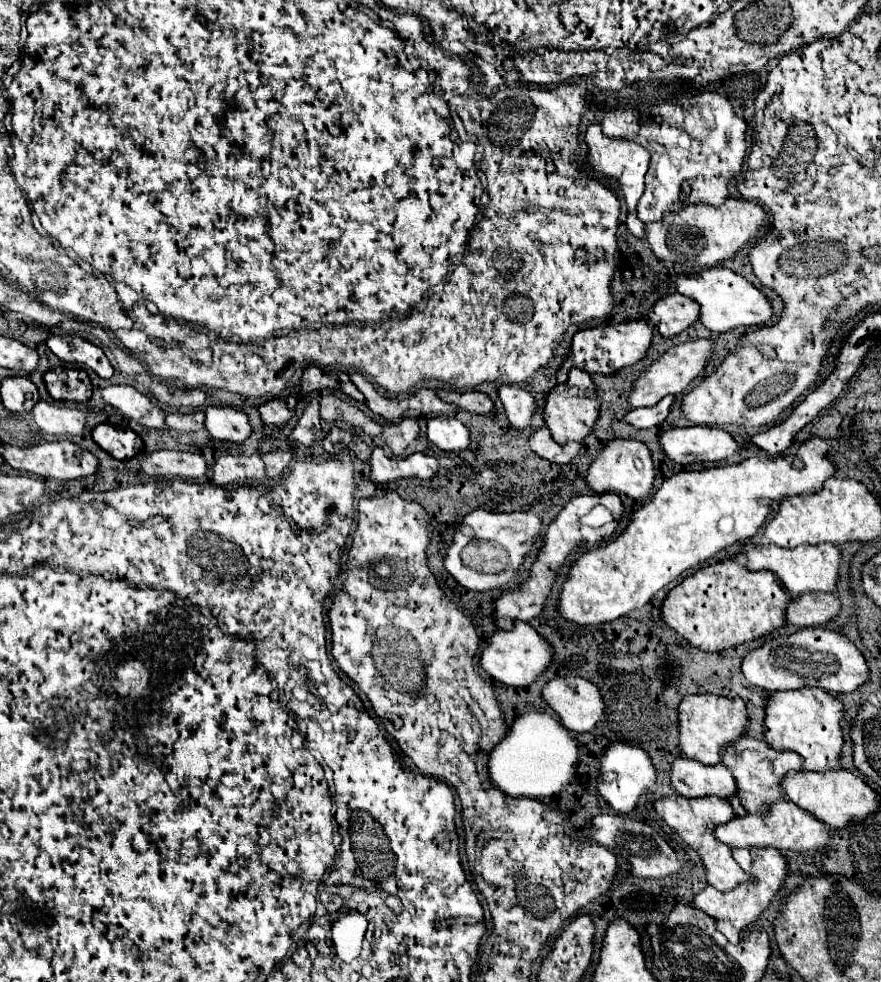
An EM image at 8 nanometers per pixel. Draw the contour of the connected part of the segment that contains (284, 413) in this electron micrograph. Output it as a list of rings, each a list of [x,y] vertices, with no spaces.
[[[293,397],[267,401],[265,405],[259,407],[263,423],[271,423],[271,425],[285,425],[285,423],[289,423],[289,419],[295,413],[295,403],[297,401]]]

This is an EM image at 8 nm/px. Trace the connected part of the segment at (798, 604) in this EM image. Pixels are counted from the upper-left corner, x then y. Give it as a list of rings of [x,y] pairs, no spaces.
[[[805,593],[787,605],[787,621],[795,627],[821,627],[837,619],[841,599],[833,593]]]

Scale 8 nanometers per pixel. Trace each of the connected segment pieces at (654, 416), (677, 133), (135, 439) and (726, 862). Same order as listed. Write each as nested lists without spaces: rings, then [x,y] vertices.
[[[667,395],[665,399],[661,399],[657,405],[653,407],[641,407],[641,409],[633,409],[625,415],[625,421],[629,421],[629,425],[637,427],[637,429],[651,429],[651,427],[659,427],[671,411],[675,397]]]
[[[695,93],[695,95],[673,95],[673,99],[659,99],[659,105],[651,103],[651,113],[655,113],[655,117],[663,119],[659,123],[641,123],[637,121],[635,109],[627,109],[625,107],[615,107],[611,109],[605,119],[601,121],[603,133],[607,137],[625,137],[631,139],[639,145],[645,145],[651,153],[651,163],[649,163],[649,171],[645,175],[645,193],[639,199],[637,205],[637,213],[639,219],[643,223],[653,223],[653,221],[661,221],[665,213],[671,211],[679,211],[683,209],[683,205],[697,205],[697,203],[707,203],[707,205],[723,205],[723,201],[727,201],[731,197],[729,187],[731,183],[735,183],[737,175],[741,173],[743,161],[745,161],[745,129],[747,123],[735,115],[733,105],[729,103],[727,97],[719,95],[719,93]]]
[[[97,425],[93,429],[93,439],[95,443],[105,449],[107,453],[111,453],[115,459],[131,459],[139,453],[143,453],[143,439],[131,431],[129,427],[123,425]]]
[[[673,795],[673,797],[665,797],[665,799],[657,801],[655,811],[663,817],[663,821],[669,827],[673,827],[681,835],[681,839],[689,847],[693,847],[701,855],[701,859],[707,867],[709,885],[713,885],[715,889],[721,889],[721,891],[731,891],[731,889],[735,889],[735,885],[741,885],[741,881],[755,883],[755,877],[751,877],[749,873],[739,869],[739,865],[733,861],[731,849],[727,845],[723,845],[719,839],[715,839],[715,835],[713,835],[715,825],[723,825],[723,823],[731,821],[731,817],[735,815],[733,807],[729,805],[727,799],[721,799],[721,797],[687,799],[687,797],[681,797],[681,795]]]

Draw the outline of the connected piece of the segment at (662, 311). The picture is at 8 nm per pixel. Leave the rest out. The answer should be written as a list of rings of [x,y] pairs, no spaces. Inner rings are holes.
[[[673,293],[659,299],[649,311],[649,321],[657,327],[663,337],[673,337],[689,329],[697,319],[699,305],[695,305],[691,297],[683,297],[681,293]]]

